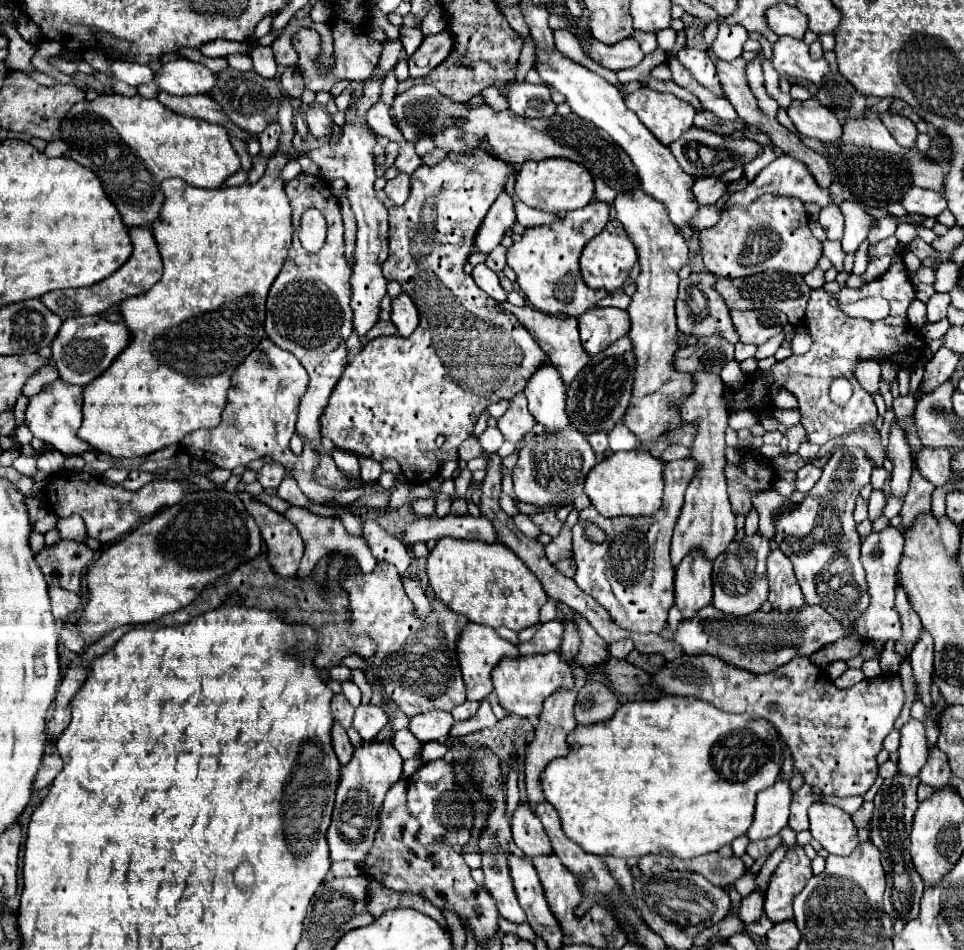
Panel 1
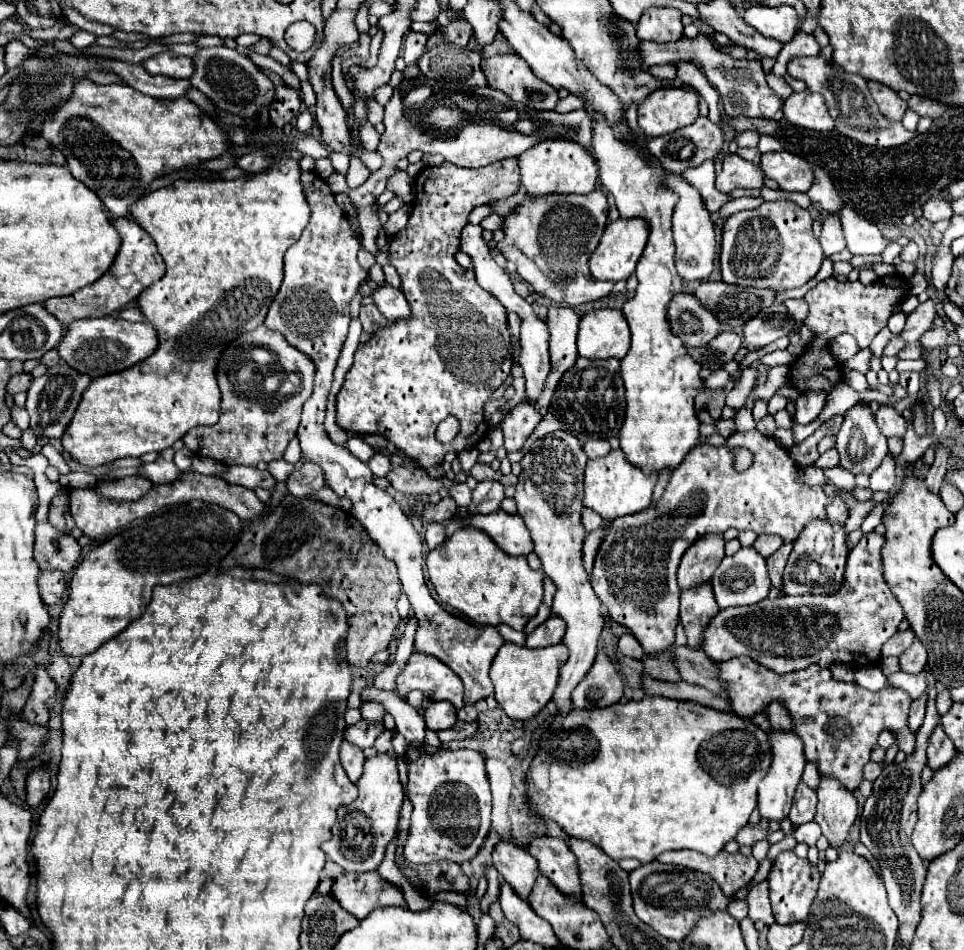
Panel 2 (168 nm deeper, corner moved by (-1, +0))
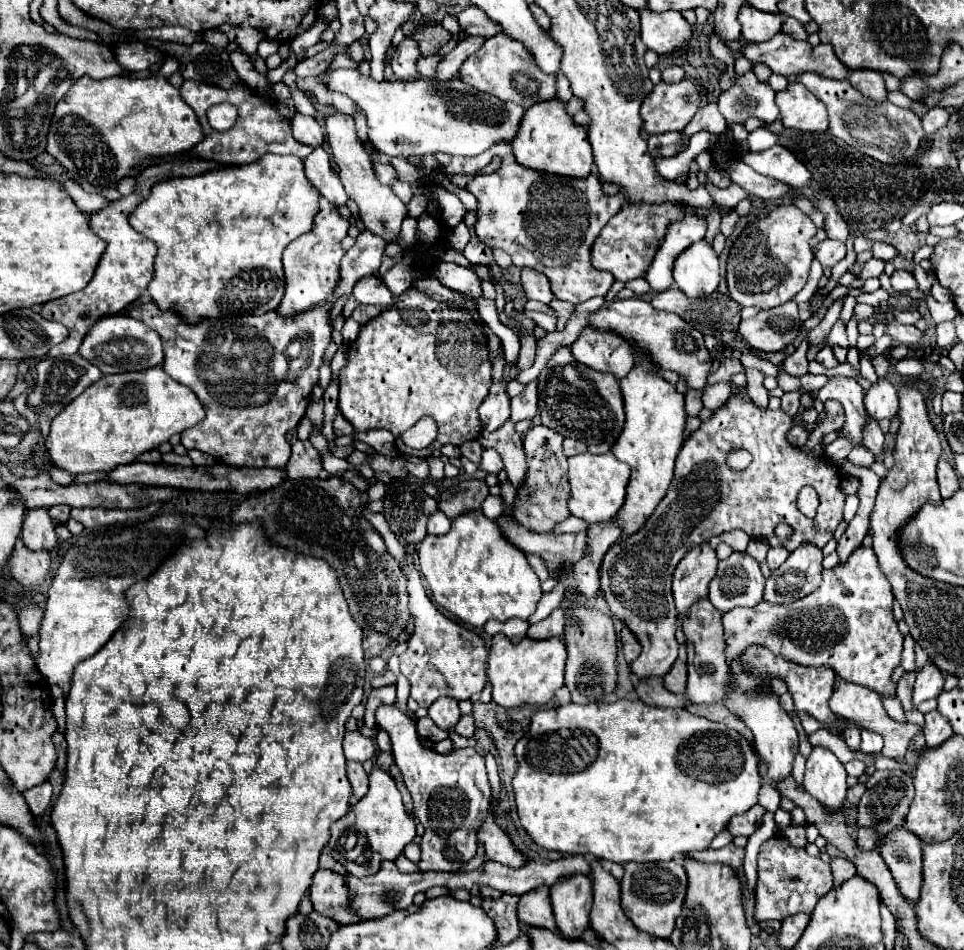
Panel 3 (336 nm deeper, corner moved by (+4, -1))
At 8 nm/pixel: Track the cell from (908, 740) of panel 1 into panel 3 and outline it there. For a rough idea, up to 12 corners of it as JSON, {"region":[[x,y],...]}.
{"region":[[933,664],[917,672],[913,706],[937,698],[941,672]]}

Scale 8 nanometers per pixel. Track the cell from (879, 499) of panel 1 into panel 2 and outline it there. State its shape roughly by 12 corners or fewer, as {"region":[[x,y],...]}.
{"region":[[886,461],[870,475],[872,491],[890,493],[896,487],[896,461]]}

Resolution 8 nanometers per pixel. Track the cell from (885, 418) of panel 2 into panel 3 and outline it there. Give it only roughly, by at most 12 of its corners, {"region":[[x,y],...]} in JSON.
{"region":[[883,378],[865,394],[865,408],[877,422],[893,420],[899,398]]}

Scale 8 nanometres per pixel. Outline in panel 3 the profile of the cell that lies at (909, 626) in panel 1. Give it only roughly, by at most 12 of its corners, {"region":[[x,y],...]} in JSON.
{"region":[[917,670],[905,672],[897,682],[897,698],[905,710],[913,710]]}

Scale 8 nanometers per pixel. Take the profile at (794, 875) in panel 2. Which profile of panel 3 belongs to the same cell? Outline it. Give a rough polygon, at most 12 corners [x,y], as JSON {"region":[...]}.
{"region":[[773,836],[761,844],[755,918],[811,914],[831,868]]}

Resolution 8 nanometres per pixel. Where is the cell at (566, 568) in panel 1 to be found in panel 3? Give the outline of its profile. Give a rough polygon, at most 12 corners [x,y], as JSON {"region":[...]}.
{"region":[[483,512],[425,536],[435,602],[477,628],[527,620],[543,594]]}

